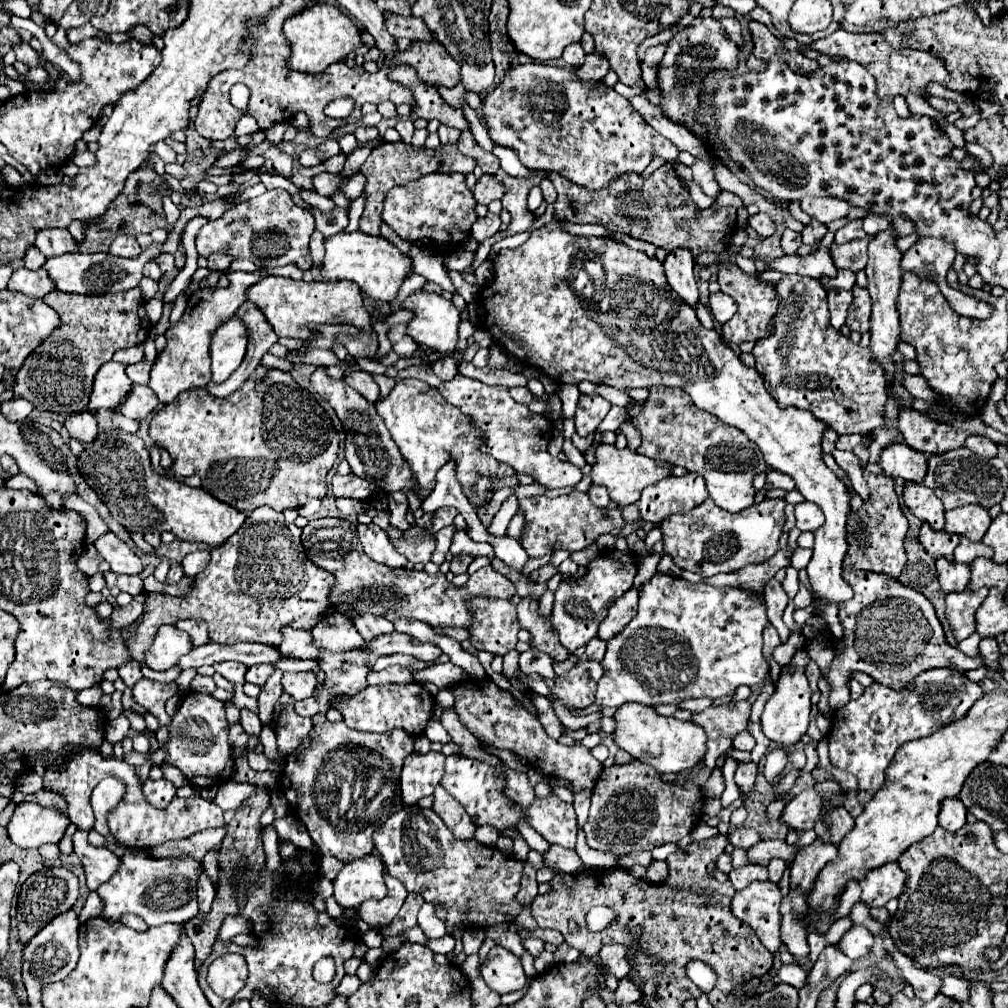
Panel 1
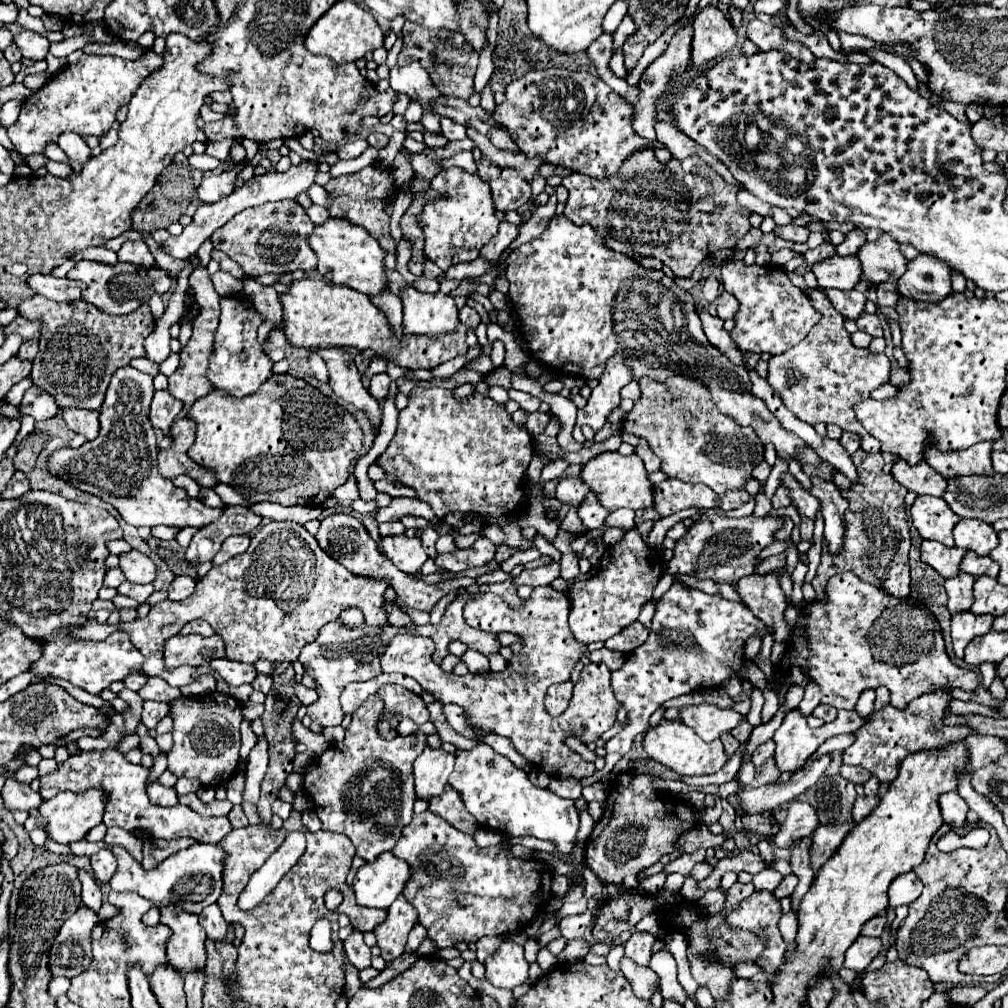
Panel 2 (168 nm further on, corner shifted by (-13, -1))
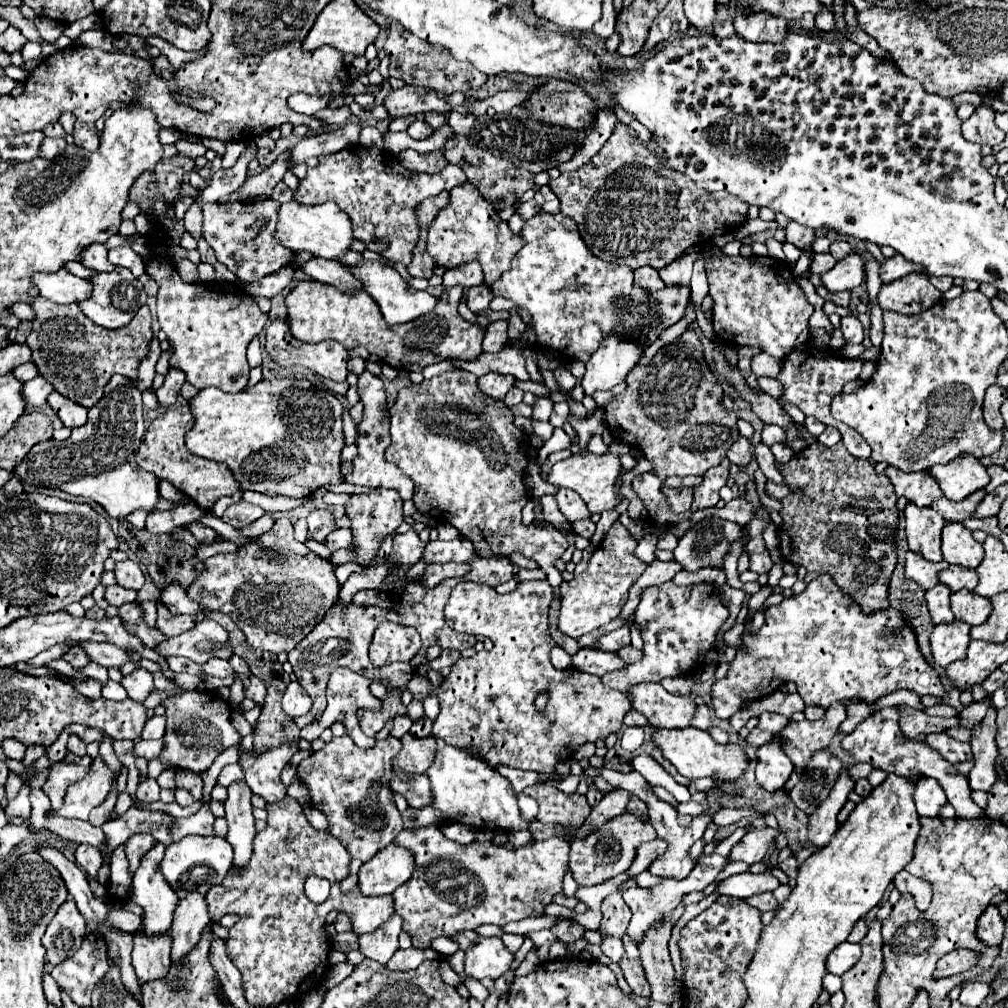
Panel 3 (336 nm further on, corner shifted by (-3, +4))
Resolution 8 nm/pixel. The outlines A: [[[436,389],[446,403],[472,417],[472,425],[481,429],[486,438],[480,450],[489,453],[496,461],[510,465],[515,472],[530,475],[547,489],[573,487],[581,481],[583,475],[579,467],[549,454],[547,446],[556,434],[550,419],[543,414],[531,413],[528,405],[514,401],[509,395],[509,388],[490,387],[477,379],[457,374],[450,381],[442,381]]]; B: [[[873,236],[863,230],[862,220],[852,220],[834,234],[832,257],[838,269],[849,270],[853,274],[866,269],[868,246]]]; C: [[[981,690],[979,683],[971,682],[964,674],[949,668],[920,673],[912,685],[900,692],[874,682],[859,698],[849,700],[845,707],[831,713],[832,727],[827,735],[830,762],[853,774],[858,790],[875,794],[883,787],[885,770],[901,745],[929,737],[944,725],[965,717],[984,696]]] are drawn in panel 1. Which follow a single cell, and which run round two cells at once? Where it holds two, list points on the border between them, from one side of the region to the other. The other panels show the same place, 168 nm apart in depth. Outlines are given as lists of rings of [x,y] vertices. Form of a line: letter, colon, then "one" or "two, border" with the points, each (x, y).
A: one
B: two, border (868, 236), (851, 239), (834, 244)
C: one

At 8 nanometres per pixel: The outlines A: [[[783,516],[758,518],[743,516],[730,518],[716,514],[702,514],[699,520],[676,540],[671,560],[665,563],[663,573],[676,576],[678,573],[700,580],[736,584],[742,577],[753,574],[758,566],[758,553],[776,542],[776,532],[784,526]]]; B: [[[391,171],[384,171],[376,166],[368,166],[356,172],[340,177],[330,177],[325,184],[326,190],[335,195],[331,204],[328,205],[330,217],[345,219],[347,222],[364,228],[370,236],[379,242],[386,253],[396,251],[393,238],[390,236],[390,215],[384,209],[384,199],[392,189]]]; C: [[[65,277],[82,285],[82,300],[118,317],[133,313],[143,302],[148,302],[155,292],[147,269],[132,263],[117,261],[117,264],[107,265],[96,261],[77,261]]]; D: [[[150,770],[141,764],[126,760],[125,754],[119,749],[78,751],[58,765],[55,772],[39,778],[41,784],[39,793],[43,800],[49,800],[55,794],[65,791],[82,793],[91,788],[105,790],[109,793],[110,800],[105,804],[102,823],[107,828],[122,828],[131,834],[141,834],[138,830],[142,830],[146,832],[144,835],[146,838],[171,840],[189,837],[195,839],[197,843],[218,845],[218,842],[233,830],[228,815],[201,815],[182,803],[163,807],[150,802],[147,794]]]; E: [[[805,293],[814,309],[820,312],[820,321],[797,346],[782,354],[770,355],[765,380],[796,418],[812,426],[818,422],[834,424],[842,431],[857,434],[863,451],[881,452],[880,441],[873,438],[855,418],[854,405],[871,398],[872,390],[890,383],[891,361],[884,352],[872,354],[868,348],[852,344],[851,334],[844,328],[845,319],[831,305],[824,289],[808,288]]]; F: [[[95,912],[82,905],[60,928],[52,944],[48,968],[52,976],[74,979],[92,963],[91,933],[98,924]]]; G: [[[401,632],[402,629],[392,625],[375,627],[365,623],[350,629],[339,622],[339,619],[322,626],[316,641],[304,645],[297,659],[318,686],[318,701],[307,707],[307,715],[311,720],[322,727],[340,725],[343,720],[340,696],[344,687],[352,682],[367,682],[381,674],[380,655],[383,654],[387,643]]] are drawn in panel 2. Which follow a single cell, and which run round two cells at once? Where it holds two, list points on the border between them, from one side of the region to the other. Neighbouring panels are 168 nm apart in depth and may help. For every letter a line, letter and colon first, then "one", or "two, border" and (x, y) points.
A: one
B: one
C: one
D: one
E: one
F: one
G: one

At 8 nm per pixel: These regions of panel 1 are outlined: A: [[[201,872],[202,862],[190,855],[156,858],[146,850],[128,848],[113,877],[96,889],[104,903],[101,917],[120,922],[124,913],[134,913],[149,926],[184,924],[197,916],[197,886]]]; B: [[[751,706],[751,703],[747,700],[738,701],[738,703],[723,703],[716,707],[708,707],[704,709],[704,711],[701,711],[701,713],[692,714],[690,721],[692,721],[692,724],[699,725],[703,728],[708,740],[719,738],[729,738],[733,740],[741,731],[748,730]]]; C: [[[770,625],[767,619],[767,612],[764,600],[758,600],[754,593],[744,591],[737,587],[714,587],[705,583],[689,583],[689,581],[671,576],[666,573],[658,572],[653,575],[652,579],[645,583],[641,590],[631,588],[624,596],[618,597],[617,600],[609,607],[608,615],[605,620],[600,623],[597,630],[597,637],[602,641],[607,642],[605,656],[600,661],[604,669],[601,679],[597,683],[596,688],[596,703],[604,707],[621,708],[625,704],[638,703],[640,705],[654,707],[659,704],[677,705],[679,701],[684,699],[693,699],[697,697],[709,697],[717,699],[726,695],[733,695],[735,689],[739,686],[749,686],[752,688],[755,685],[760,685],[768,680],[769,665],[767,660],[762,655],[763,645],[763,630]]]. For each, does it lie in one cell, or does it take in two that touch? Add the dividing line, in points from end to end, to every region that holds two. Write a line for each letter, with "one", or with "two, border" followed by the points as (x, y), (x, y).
A: one
B: one
C: two, border (638, 592), (636, 615), (620, 632), (607, 642)

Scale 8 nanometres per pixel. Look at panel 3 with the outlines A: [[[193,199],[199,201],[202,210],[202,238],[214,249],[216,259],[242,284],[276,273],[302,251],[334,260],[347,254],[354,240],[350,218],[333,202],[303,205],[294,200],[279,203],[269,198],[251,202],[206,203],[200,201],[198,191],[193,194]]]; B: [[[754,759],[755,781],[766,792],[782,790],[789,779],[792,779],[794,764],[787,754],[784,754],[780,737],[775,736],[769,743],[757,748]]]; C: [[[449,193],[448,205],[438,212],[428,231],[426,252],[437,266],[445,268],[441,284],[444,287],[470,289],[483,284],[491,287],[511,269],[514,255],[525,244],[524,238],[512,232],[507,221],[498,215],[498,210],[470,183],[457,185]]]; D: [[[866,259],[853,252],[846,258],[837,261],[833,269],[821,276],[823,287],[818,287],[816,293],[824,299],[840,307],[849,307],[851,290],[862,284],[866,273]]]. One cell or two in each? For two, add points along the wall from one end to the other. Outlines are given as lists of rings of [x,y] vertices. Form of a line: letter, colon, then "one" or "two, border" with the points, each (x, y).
A: two, border (281, 203), (276, 211), (277, 217), (273, 235), (295, 253)
B: one
C: two, border (445, 270), (475, 260), (482, 269), (484, 283)
D: two, border (823, 287), (825, 286), (833, 291), (850, 290)

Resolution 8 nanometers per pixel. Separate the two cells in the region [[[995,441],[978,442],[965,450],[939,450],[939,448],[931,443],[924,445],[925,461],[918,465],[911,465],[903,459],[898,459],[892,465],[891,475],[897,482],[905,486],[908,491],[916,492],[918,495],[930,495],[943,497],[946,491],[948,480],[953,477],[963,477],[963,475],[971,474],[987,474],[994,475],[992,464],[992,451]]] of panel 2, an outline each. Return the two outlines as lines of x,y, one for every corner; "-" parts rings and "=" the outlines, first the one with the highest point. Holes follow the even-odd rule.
995,441
978,442
965,450
939,450
931,443
924,445
924,457
927,464
943,478
963,477
971,474
994,475
992,451
=
898,459
891,470
891,475
897,482
918,495
943,497
946,491
948,479
933,470
926,461
911,465
903,459

